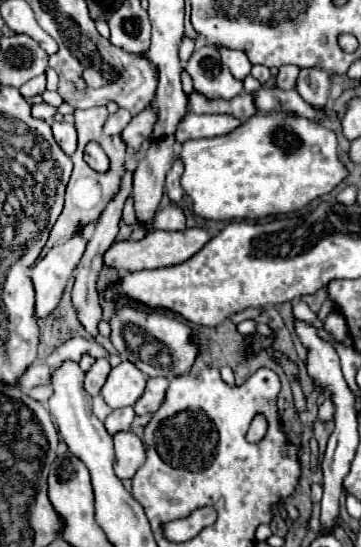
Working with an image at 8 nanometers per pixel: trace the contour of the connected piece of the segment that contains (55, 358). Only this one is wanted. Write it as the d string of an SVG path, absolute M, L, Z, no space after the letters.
M72 338L68 342L64 342L60 348L56 348L50 356L48 356L48 366L56 368L60 366L64 360L74 360L78 362L84 354L90 354L94 358L108 358L108 352L104 346L100 346L96 340L86 340L86 338Z

